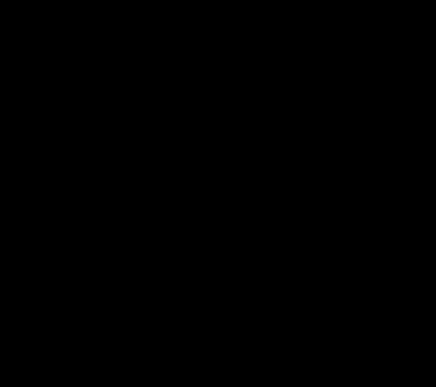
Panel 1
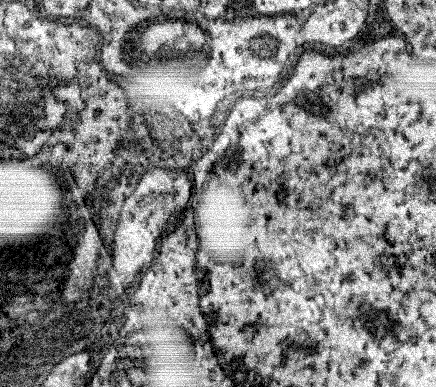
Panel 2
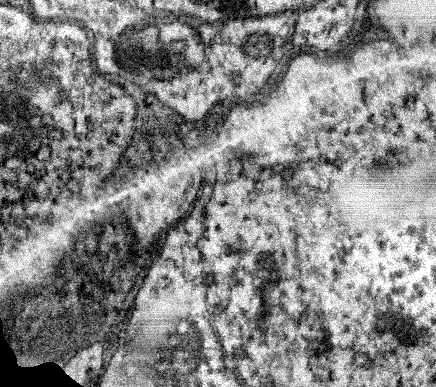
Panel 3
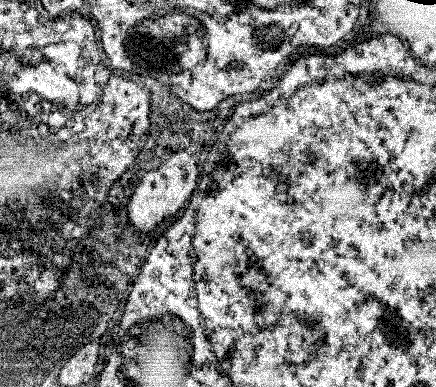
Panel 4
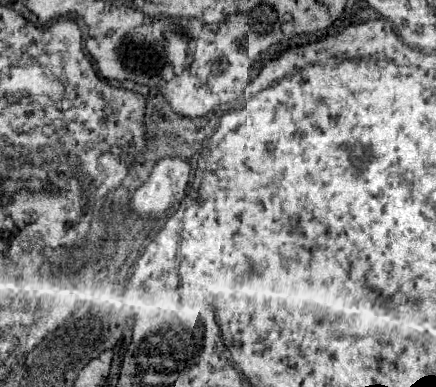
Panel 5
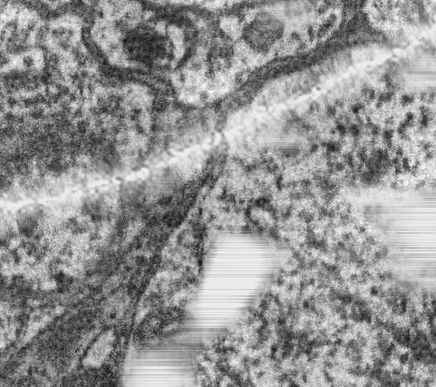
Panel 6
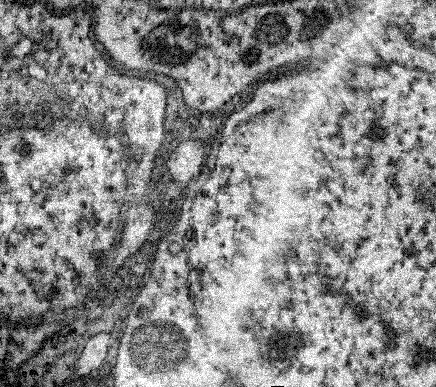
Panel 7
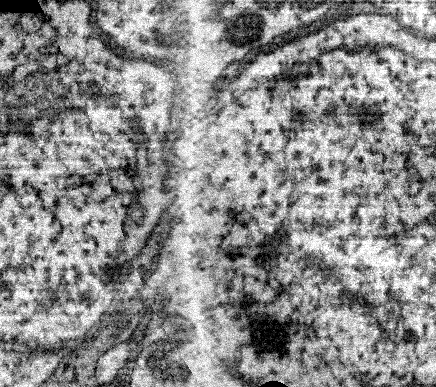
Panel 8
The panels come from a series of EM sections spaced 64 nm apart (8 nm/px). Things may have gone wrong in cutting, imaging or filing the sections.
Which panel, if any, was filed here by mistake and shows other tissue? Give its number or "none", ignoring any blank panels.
none

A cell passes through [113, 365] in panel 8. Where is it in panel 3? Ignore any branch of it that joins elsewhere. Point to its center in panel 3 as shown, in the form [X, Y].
[89, 364]

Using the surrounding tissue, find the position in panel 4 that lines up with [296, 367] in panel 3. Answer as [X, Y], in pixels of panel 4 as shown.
[288, 371]

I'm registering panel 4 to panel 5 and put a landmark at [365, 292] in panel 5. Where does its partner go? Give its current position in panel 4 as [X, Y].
[375, 304]

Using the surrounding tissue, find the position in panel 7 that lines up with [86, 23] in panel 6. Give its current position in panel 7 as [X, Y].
[91, 26]

